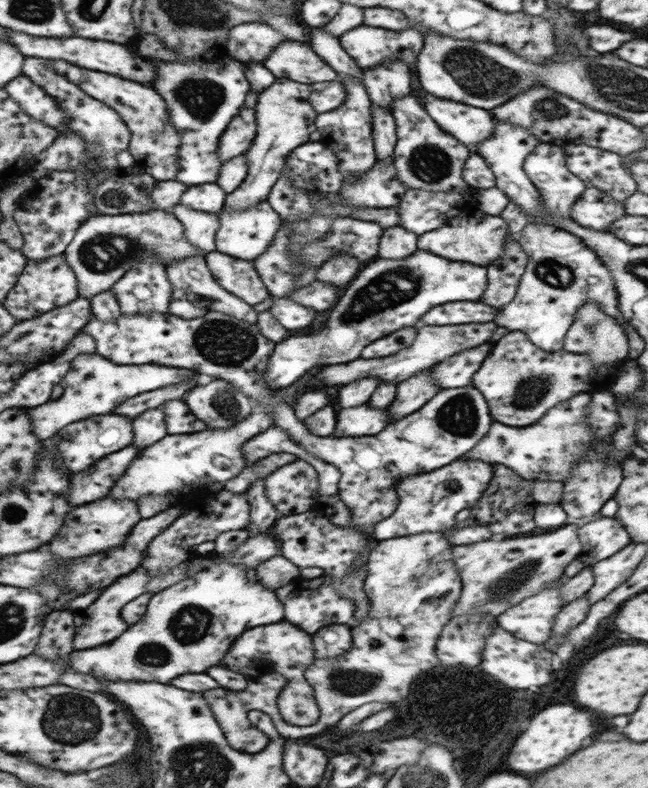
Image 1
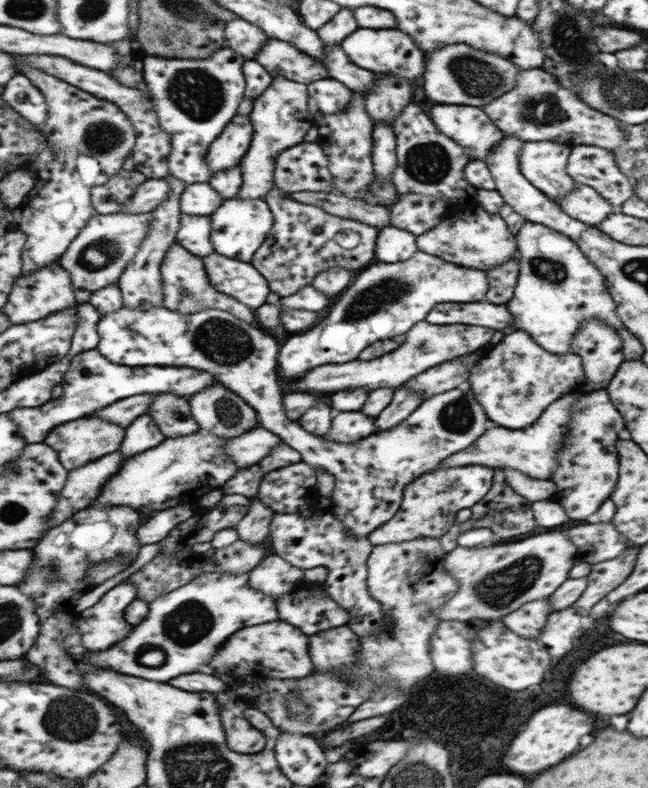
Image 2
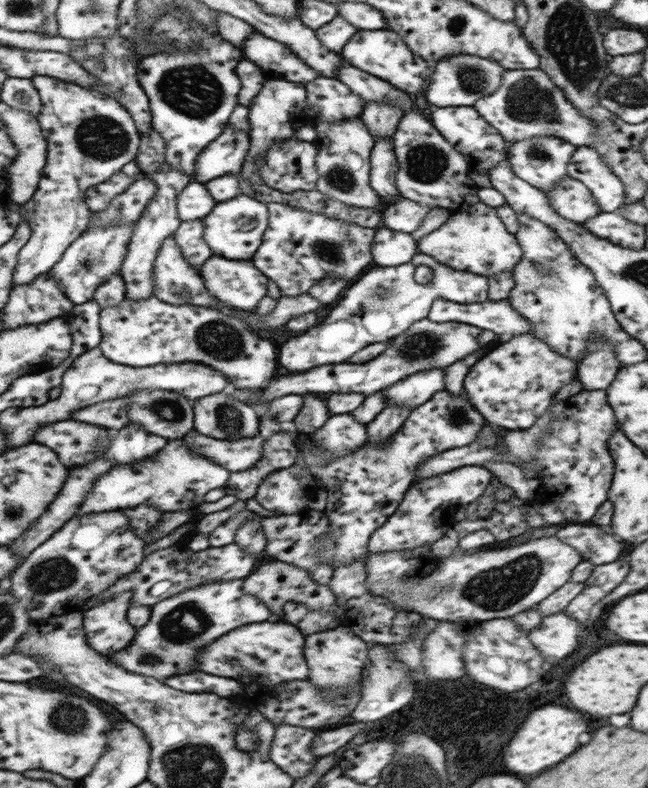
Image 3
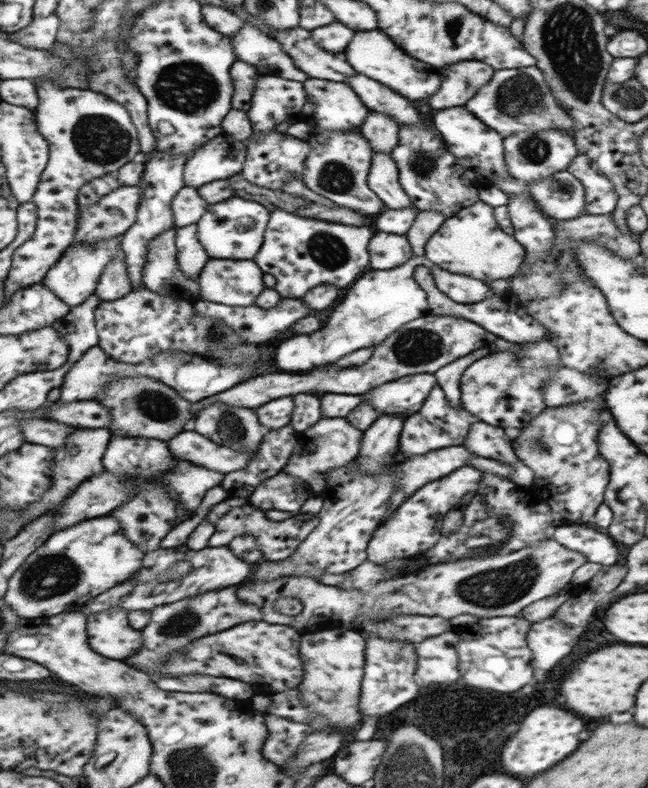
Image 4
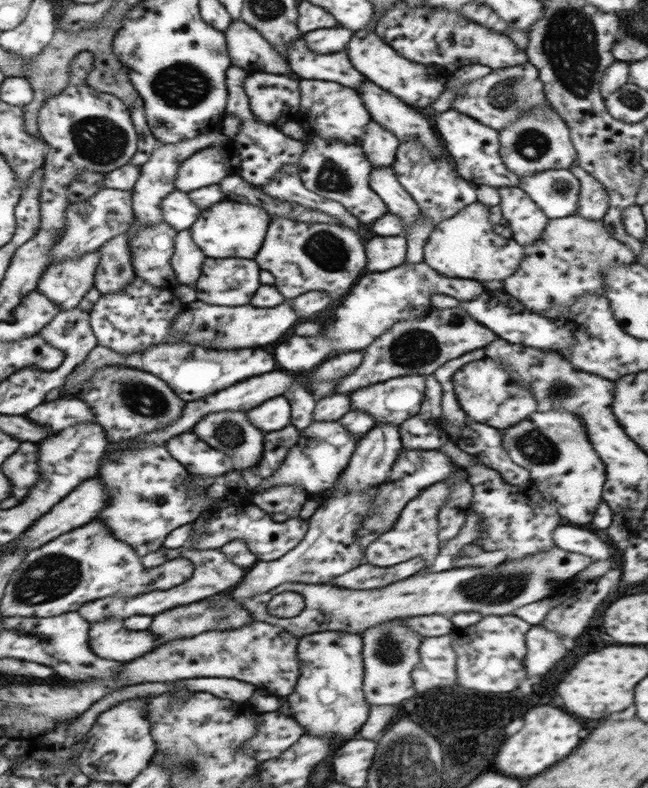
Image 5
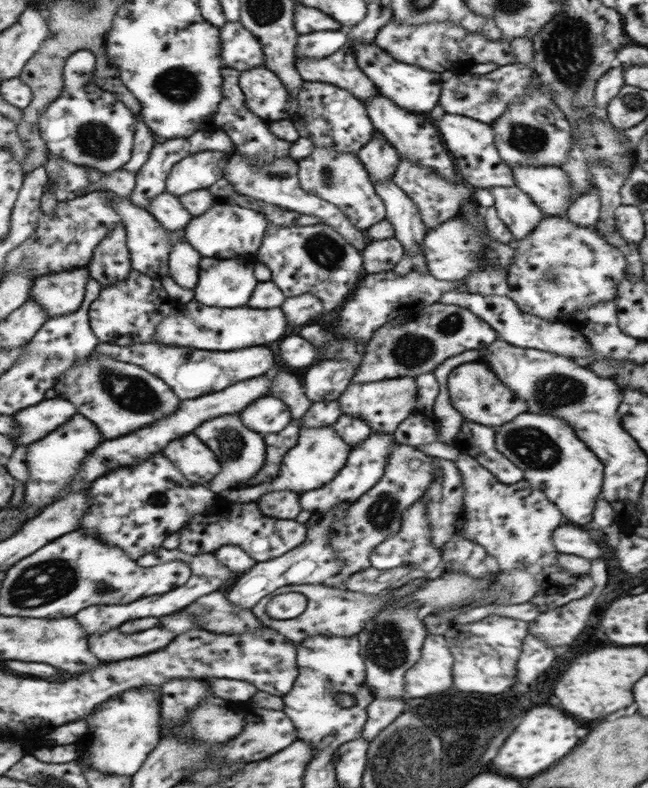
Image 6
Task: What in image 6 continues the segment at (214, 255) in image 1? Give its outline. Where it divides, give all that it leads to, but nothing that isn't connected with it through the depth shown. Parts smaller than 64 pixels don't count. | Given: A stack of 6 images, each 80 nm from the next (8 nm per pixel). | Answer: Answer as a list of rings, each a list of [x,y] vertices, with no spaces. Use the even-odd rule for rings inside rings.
[[[202,257],[199,262],[199,277],[193,288],[194,298],[206,306],[217,306],[220,308],[238,308],[247,306],[253,290],[259,283],[254,278],[253,259],[242,257],[232,259],[216,259]]]

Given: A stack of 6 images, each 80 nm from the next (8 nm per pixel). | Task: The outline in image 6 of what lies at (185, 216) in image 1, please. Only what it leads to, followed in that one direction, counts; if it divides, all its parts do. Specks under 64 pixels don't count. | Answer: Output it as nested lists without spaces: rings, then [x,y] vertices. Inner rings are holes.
[[[181,236],[169,254],[168,266],[172,280],[182,288],[193,290],[198,282],[201,254]]]

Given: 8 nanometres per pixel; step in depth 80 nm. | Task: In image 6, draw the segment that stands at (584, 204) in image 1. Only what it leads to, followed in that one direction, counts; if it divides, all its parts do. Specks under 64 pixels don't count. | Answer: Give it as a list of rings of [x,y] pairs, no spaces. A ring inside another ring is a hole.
[[[526,165],[514,167],[515,185],[540,207],[540,210],[550,217],[564,216],[567,208],[572,204],[569,200],[572,189],[567,174],[557,166]]]

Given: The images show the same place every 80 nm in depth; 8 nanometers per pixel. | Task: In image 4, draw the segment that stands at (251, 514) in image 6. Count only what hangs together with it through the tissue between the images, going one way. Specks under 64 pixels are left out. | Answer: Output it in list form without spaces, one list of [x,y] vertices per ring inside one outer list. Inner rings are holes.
[[[251,504],[234,507],[214,524],[214,536],[208,540],[207,546],[228,546],[233,538],[249,534],[255,538],[255,547],[266,560],[283,561],[285,558],[291,557],[292,553],[295,553],[298,545],[306,540],[307,536],[314,530],[314,527],[318,526],[318,523],[319,520],[316,515],[312,516],[299,512],[284,521],[274,522],[266,518],[263,510],[252,508]]]

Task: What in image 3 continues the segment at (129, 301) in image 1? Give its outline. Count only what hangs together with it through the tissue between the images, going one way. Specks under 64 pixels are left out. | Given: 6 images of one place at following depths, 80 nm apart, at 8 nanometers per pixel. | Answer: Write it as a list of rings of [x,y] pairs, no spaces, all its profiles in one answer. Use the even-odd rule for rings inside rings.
[[[167,162],[160,165],[155,173],[144,177],[157,186],[157,191],[133,226],[127,253],[120,270],[126,285],[125,298],[133,301],[153,295],[152,275],[154,261],[161,242],[165,238],[173,236],[176,229],[180,226],[181,220],[178,218],[177,196],[191,181],[191,178],[186,173],[171,167]]]

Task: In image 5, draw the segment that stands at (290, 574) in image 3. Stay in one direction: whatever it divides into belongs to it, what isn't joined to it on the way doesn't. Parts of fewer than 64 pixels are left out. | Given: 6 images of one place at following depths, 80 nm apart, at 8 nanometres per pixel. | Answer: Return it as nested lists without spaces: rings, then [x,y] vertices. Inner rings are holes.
[[[555,546],[546,552],[531,554],[520,560],[505,560],[492,568],[471,566],[453,567],[441,572],[430,571],[430,573],[412,575],[372,590],[350,590],[330,583],[287,582],[278,586],[274,592],[256,596],[252,614],[258,622],[280,626],[290,634],[294,634],[296,638],[314,634],[314,632],[324,632],[324,630],[362,634],[367,628],[376,626],[379,622],[431,614],[447,616],[447,614],[455,615],[462,611],[480,611],[483,616],[504,616],[513,614],[513,610],[519,606],[555,595],[558,586],[573,579],[578,572],[582,572],[592,562],[591,558],[586,558],[582,554],[566,552]],[[286,590],[303,596],[304,606],[306,606],[302,608],[304,612],[294,618],[270,616],[266,610],[268,600]]]

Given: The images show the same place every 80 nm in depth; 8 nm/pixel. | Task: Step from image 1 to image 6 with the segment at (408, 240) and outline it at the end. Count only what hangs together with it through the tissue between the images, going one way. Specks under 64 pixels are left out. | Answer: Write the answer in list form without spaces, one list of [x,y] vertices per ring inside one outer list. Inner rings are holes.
[[[384,238],[368,243],[361,252],[363,268],[367,273],[382,273],[392,270],[405,255],[402,243],[396,238]]]

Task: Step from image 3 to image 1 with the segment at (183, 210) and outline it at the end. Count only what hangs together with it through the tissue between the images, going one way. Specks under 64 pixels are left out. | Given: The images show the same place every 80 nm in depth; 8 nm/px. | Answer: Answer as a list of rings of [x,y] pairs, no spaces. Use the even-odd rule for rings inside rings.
[[[216,183],[189,185],[179,204],[200,212],[217,213],[225,206],[226,193]]]

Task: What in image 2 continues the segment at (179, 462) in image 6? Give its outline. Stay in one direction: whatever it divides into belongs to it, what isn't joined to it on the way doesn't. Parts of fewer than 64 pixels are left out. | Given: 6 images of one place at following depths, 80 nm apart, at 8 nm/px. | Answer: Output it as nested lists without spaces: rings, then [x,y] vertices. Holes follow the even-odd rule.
[[[261,427],[246,432],[238,438],[231,438],[223,444],[223,452],[235,462],[238,468],[244,469],[260,462],[272,447],[280,443],[282,443],[280,437]]]

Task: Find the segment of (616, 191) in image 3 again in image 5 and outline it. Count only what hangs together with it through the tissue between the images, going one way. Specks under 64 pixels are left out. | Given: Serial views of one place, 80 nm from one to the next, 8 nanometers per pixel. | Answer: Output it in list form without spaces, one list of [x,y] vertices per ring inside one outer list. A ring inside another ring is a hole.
[[[578,163],[569,168],[581,182],[579,199],[575,214],[588,220],[601,220],[609,209],[607,190],[591,174],[588,174]]]

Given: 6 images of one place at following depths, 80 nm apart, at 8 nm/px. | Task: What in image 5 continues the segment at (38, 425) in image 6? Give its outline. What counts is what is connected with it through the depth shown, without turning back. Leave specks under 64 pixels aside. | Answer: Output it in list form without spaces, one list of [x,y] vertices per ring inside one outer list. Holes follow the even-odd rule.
[[[60,398],[56,402],[45,402],[27,411],[24,415],[28,421],[40,425],[42,429],[58,432],[76,422],[96,423],[93,410],[77,399]]]

